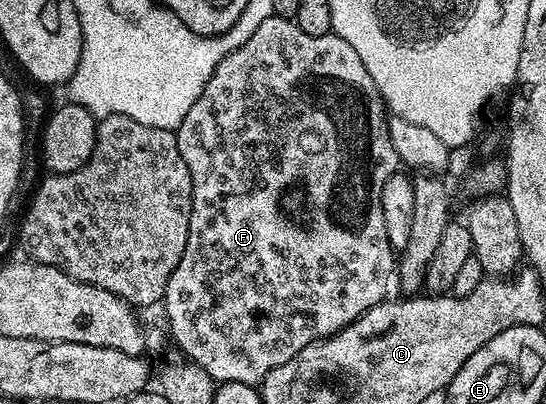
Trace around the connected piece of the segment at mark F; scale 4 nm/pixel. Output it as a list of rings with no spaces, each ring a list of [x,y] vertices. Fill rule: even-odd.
[[[277,16],[269,18],[264,20],[264,24],[260,24],[260,28],[256,28],[256,32],[252,32],[252,36],[248,36],[244,45],[236,48],[220,62],[216,72],[212,72],[204,92],[198,97],[196,104],[192,104],[192,108],[188,108],[188,116],[184,116],[184,120],[177,128],[180,156],[184,156],[184,164],[188,164],[192,176],[192,212],[188,220],[188,244],[184,244],[184,256],[180,256],[180,264],[176,264],[176,272],[172,272],[172,276],[168,280],[164,307],[166,306],[166,318],[170,321],[170,334],[174,337],[175,344],[179,346],[175,347],[189,361],[194,362],[200,368],[204,368],[204,372],[208,372],[208,376],[212,376],[215,383],[243,382],[249,386],[261,384],[268,376],[268,372],[272,372],[272,368],[280,368],[280,364],[288,364],[288,360],[292,360],[292,356],[296,356],[301,350],[312,345],[313,342],[321,342],[324,338],[331,338],[334,334],[338,334],[345,326],[352,324],[361,314],[368,312],[377,302],[381,302],[387,297],[386,289],[389,288],[390,282],[392,286],[392,279],[396,274],[396,251],[390,244],[388,228],[384,228],[384,204],[380,204],[380,196],[384,192],[384,184],[399,169],[400,163],[396,156],[396,148],[392,148],[392,140],[390,139],[388,107],[383,102],[372,76],[368,76],[368,68],[364,68],[365,60],[352,49],[352,44],[348,44],[348,40],[344,40],[336,33],[331,32],[324,36],[308,36],[307,33],[300,30],[294,20]],[[297,182],[302,182],[303,188],[306,189],[306,206],[310,209],[310,223],[306,226],[307,230],[302,226],[297,226],[294,222],[289,222],[286,219],[285,212],[282,211],[282,197]]]

